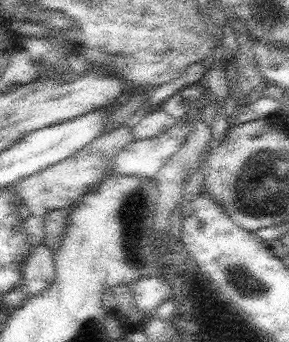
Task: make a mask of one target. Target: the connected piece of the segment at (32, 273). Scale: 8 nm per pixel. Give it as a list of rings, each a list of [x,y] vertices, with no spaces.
[[[43,242],[31,252],[23,265],[23,277],[21,283],[26,286],[27,299],[45,292],[56,274],[56,263],[51,248]]]

